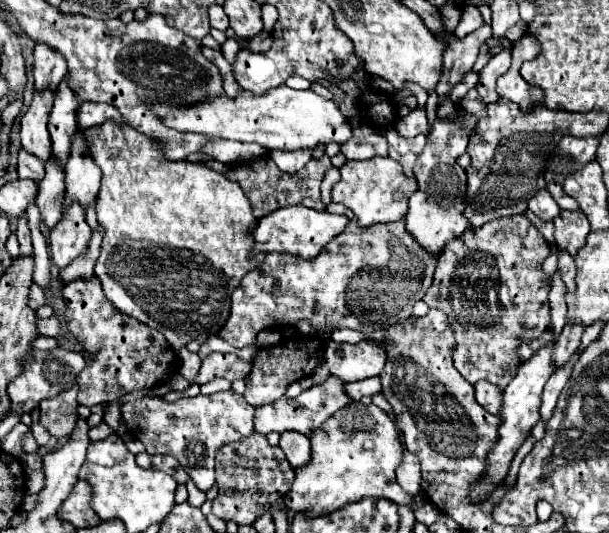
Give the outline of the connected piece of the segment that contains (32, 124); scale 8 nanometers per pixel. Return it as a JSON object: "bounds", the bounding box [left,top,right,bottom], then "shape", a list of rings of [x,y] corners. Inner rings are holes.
{"bounds":[21,91,53,163],"shape":[[[35,91],[29,111],[21,117],[21,147],[31,155],[37,155],[43,163],[45,159],[49,159],[47,121],[51,107],[53,107],[51,91],[45,93]]]}

